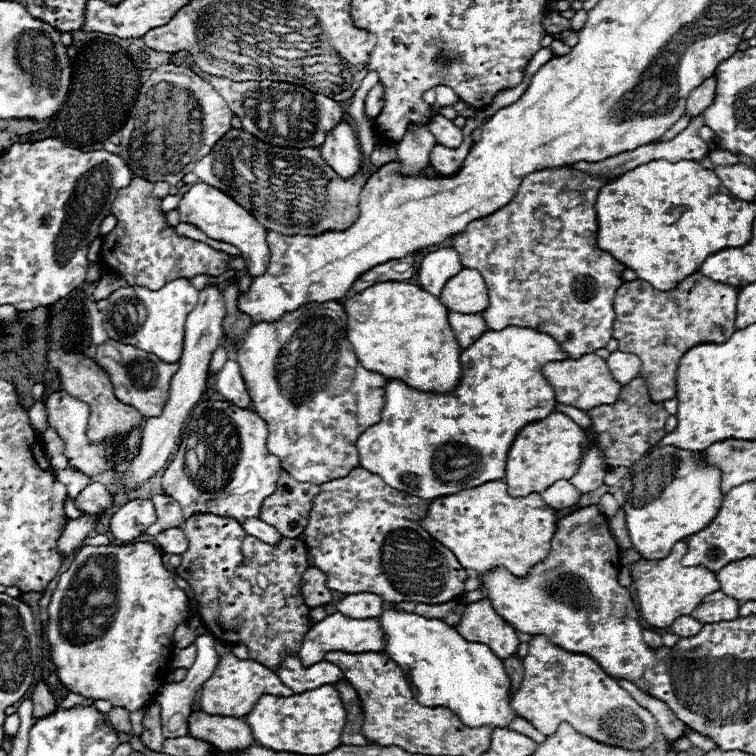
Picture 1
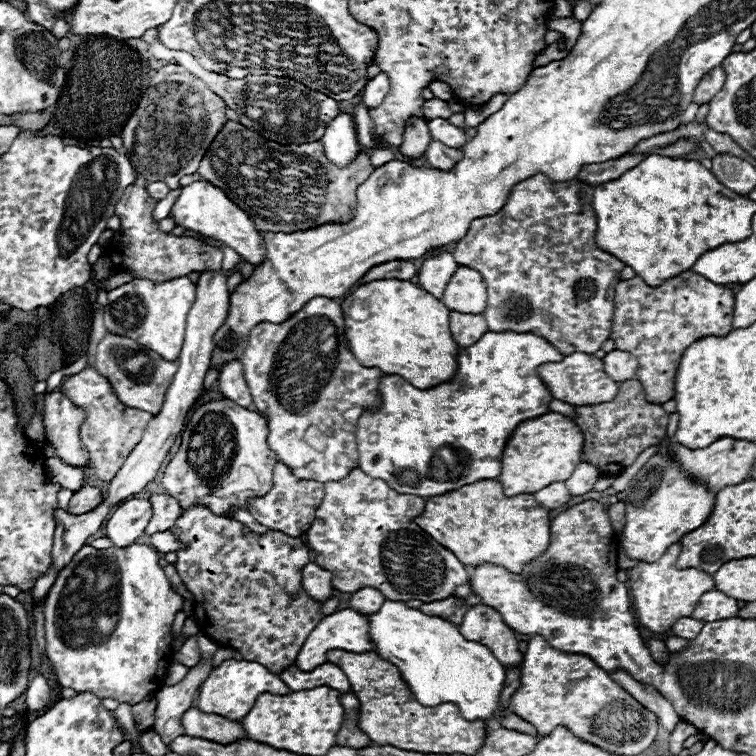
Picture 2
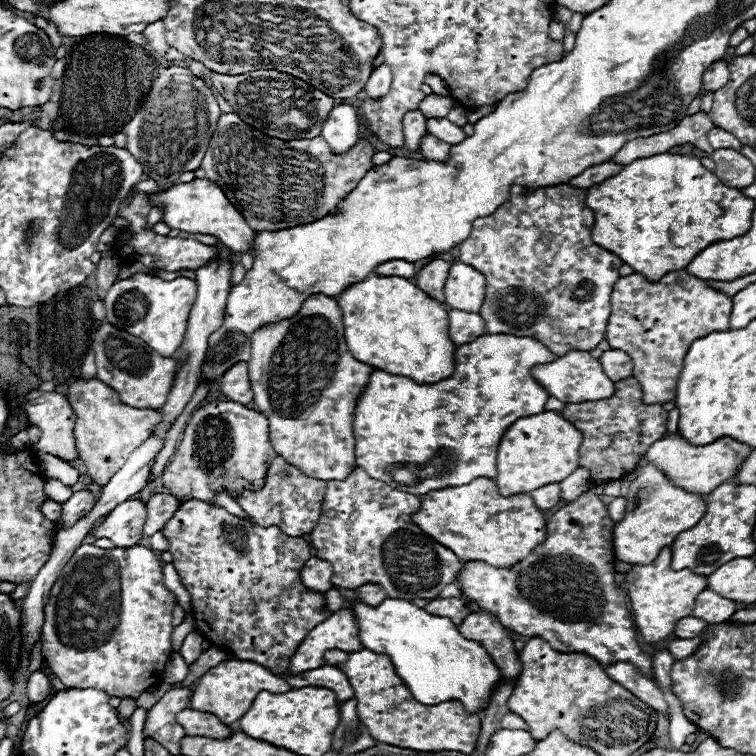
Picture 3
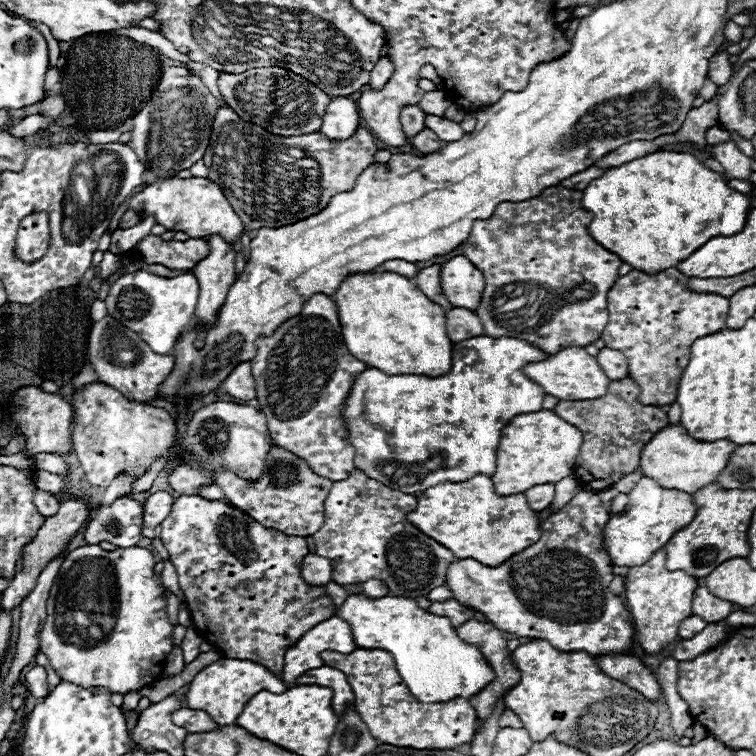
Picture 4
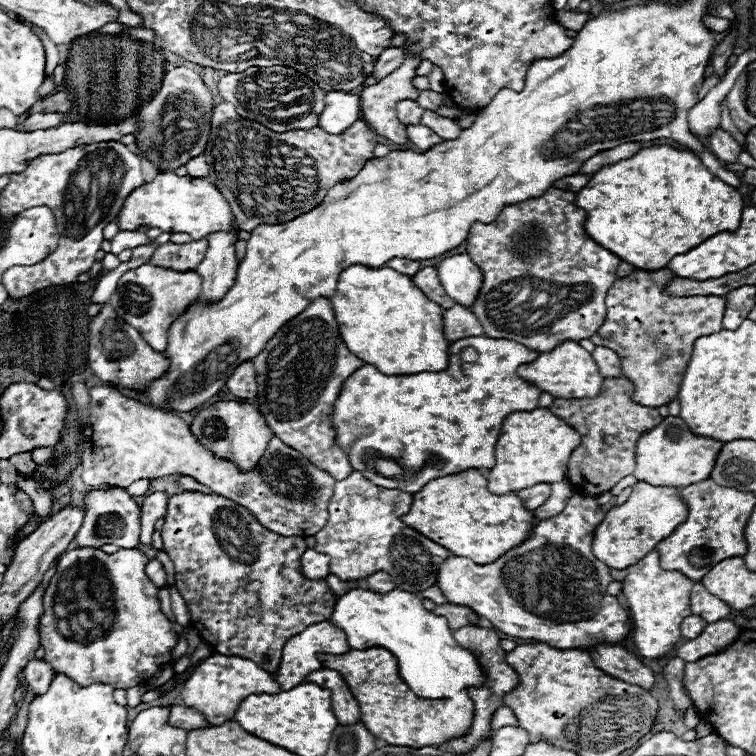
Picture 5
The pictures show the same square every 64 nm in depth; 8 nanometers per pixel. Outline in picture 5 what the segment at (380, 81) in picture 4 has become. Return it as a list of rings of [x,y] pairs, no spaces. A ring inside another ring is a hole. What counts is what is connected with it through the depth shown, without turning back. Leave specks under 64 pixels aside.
[[[388,48],[380,54],[380,58],[376,60],[376,66],[374,66],[374,78],[376,80],[382,80],[386,78],[388,74],[392,74],[398,66],[400,66],[400,60],[404,58],[404,52],[402,48]]]

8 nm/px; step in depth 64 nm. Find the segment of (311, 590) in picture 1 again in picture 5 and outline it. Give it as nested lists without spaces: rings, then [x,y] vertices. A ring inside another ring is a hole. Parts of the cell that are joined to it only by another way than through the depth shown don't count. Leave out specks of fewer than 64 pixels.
[[[308,548],[302,556],[302,572],[308,580],[326,580],[330,576],[330,556]]]

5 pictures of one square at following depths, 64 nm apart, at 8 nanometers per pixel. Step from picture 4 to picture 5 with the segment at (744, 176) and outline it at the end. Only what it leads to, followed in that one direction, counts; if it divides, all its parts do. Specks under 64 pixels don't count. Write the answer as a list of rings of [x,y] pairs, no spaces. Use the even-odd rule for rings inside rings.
[[[716,128],[716,134],[710,138],[708,148],[712,150],[712,154],[718,160],[722,160],[726,164],[738,164],[738,154],[742,152],[740,144],[722,128]]]

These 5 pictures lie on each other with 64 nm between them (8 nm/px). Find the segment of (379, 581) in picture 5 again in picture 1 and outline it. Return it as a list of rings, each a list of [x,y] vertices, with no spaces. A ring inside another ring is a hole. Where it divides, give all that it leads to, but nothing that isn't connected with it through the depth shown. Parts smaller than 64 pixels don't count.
[[[360,592],[360,594],[350,594],[350,596],[342,598],[334,608],[342,616],[364,620],[364,618],[376,618],[376,616],[380,616],[382,608],[384,608],[384,602],[376,594]]]

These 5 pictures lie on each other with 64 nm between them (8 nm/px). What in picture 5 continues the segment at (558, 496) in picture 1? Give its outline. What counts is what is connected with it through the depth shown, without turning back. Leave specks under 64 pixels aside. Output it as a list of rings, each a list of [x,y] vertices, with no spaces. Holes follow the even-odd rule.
[[[536,484],[536,486],[524,488],[524,490],[516,492],[516,494],[524,500],[524,506],[534,512],[536,508],[540,508],[550,498],[552,488],[550,488],[550,484]]]

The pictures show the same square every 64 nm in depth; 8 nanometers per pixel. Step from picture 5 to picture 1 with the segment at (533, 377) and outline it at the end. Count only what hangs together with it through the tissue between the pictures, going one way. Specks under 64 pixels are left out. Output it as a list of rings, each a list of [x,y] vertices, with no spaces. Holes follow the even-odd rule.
[[[586,354],[580,360],[558,360],[558,362],[548,362],[542,368],[542,374],[550,382],[550,386],[556,392],[556,400],[566,406],[574,406],[578,410],[592,410],[602,404],[614,404],[620,396],[622,384],[614,380],[608,364],[604,358],[596,354]]]

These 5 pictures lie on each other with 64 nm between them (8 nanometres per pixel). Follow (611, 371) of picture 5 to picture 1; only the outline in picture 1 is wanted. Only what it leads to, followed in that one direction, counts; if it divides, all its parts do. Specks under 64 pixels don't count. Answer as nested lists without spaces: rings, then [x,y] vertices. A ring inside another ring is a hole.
[[[616,350],[608,356],[608,368],[612,368],[612,376],[616,376],[616,380],[620,380],[620,384],[628,384],[630,380],[640,376],[642,362],[634,354]]]

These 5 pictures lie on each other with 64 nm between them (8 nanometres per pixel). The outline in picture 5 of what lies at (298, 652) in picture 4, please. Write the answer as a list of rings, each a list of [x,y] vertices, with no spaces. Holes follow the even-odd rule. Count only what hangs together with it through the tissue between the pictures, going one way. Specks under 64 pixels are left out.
[[[324,620],[324,622],[318,622],[310,628],[306,628],[302,634],[290,638],[282,650],[282,662],[280,662],[280,668],[278,672],[274,674],[276,676],[276,682],[280,684],[280,688],[294,688],[296,684],[300,684],[304,680],[304,676],[308,676],[308,672],[314,672],[316,668],[320,668],[320,660],[316,658],[316,654],[320,652],[326,652],[326,654],[346,654],[350,650],[348,642],[346,642],[346,634],[334,626],[332,622]]]

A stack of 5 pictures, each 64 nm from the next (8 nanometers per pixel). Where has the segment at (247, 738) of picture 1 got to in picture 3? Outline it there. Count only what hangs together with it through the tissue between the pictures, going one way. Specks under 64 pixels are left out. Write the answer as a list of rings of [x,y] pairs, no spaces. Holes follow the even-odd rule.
[[[186,708],[176,714],[176,722],[186,730],[188,736],[208,736],[208,738],[228,738],[234,734],[232,726],[220,722],[218,716],[208,712],[198,712]]]

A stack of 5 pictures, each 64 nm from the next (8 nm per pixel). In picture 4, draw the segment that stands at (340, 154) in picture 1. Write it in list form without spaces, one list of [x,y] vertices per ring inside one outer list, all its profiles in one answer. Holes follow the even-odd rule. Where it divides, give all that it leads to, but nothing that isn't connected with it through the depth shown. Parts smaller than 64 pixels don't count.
[[[332,98],[326,114],[322,116],[320,132],[330,140],[350,138],[360,124],[360,110],[350,98]]]

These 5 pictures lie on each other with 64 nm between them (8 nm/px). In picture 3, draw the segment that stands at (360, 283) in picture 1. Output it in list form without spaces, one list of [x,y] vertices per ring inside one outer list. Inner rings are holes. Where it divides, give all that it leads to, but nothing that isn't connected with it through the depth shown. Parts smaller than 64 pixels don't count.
[[[390,260],[390,262],[376,266],[372,270],[372,274],[376,274],[376,276],[400,276],[400,278],[410,280],[416,276],[416,268],[412,262],[406,262],[406,260]]]

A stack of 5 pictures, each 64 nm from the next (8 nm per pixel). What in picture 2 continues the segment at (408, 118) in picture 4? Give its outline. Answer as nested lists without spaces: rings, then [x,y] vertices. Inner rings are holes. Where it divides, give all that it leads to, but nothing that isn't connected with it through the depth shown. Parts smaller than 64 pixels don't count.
[[[412,118],[404,128],[404,140],[400,144],[400,152],[406,158],[418,160],[420,156],[426,154],[430,142],[432,142],[432,136],[428,132],[428,122],[424,118]]]

